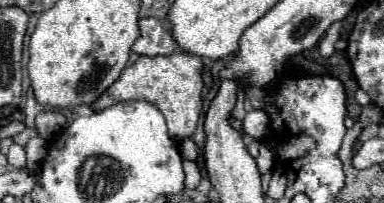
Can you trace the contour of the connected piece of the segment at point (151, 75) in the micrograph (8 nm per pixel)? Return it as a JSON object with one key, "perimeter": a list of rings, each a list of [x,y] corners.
{"perimeter":[[[175,51],[167,57],[139,57],[139,61],[131,67],[125,67],[121,77],[91,105],[93,111],[107,109],[119,101],[135,101],[143,99],[153,103],[165,117],[167,127],[169,127],[169,137],[177,143],[193,135],[199,115],[203,111],[201,103],[201,89],[203,89],[203,61],[197,55],[185,53],[185,51]]]}

